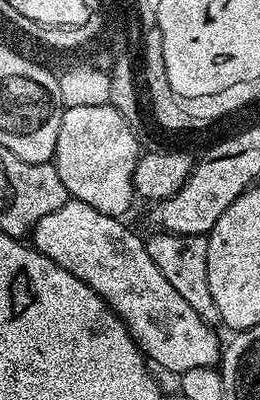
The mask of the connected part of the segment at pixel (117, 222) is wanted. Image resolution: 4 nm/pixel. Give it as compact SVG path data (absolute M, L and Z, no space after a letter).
M70 198L60 210L52 210L52 214L36 222L32 229L32 246L52 258L56 266L64 266L68 274L76 274L80 282L92 286L122 319L130 336L155 365L158 363L173 374L195 366L215 367L222 359L224 347L214 333L215 325L202 320L200 314L176 294L168 278L156 270L156 262L148 258L145 239L122 223L119 217L100 214L100 210Z

